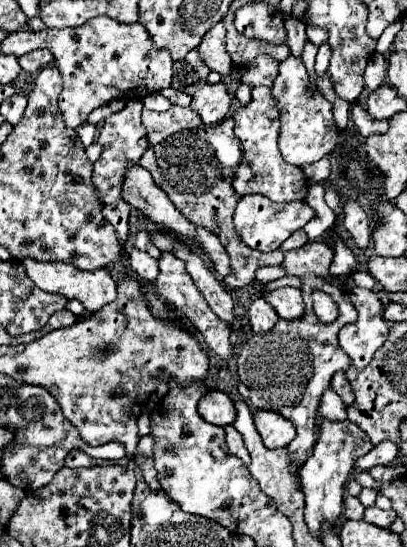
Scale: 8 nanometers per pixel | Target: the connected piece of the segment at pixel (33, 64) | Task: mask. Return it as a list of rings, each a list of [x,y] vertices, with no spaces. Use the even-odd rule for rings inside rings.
[[[33,50],[29,54],[23,54],[19,56],[19,64],[25,72],[29,74],[37,74],[39,70],[43,70],[45,66],[49,66],[53,62],[53,54],[49,50]]]

